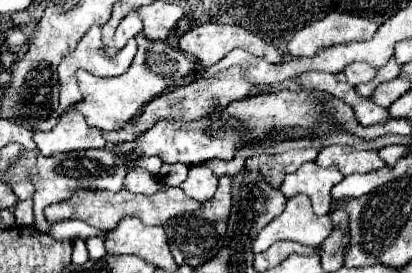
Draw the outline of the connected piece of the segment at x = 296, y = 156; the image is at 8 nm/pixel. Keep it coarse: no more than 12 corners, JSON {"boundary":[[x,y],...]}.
{"boundary":[[316,148],[262,154],[246,160],[248,170],[260,170],[272,188],[286,174],[316,160]]}

